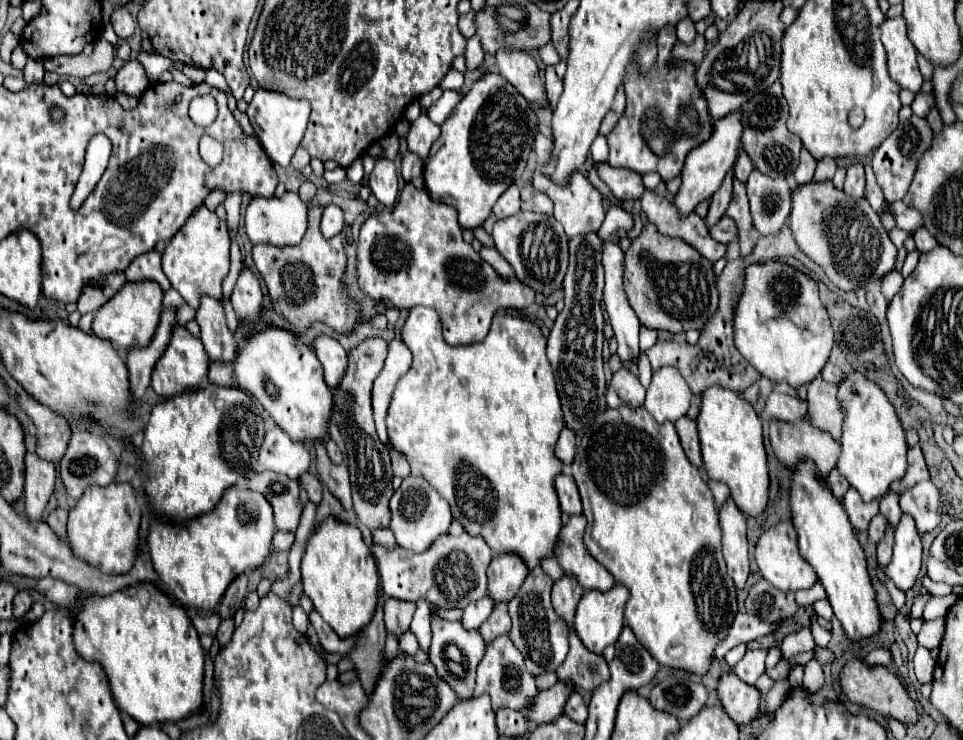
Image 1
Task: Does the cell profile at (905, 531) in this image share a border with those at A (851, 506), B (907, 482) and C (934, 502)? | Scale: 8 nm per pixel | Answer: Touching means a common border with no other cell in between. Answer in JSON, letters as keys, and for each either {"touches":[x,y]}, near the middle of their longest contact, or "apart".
{"A":"apart","B":"apart","C":{"touches":[914,521]}}

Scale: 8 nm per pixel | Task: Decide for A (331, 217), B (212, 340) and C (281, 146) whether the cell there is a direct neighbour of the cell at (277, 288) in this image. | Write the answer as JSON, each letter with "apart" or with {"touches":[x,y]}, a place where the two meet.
{"A":{"touches":[320,230]},"B":"apart","C":"apart"}

